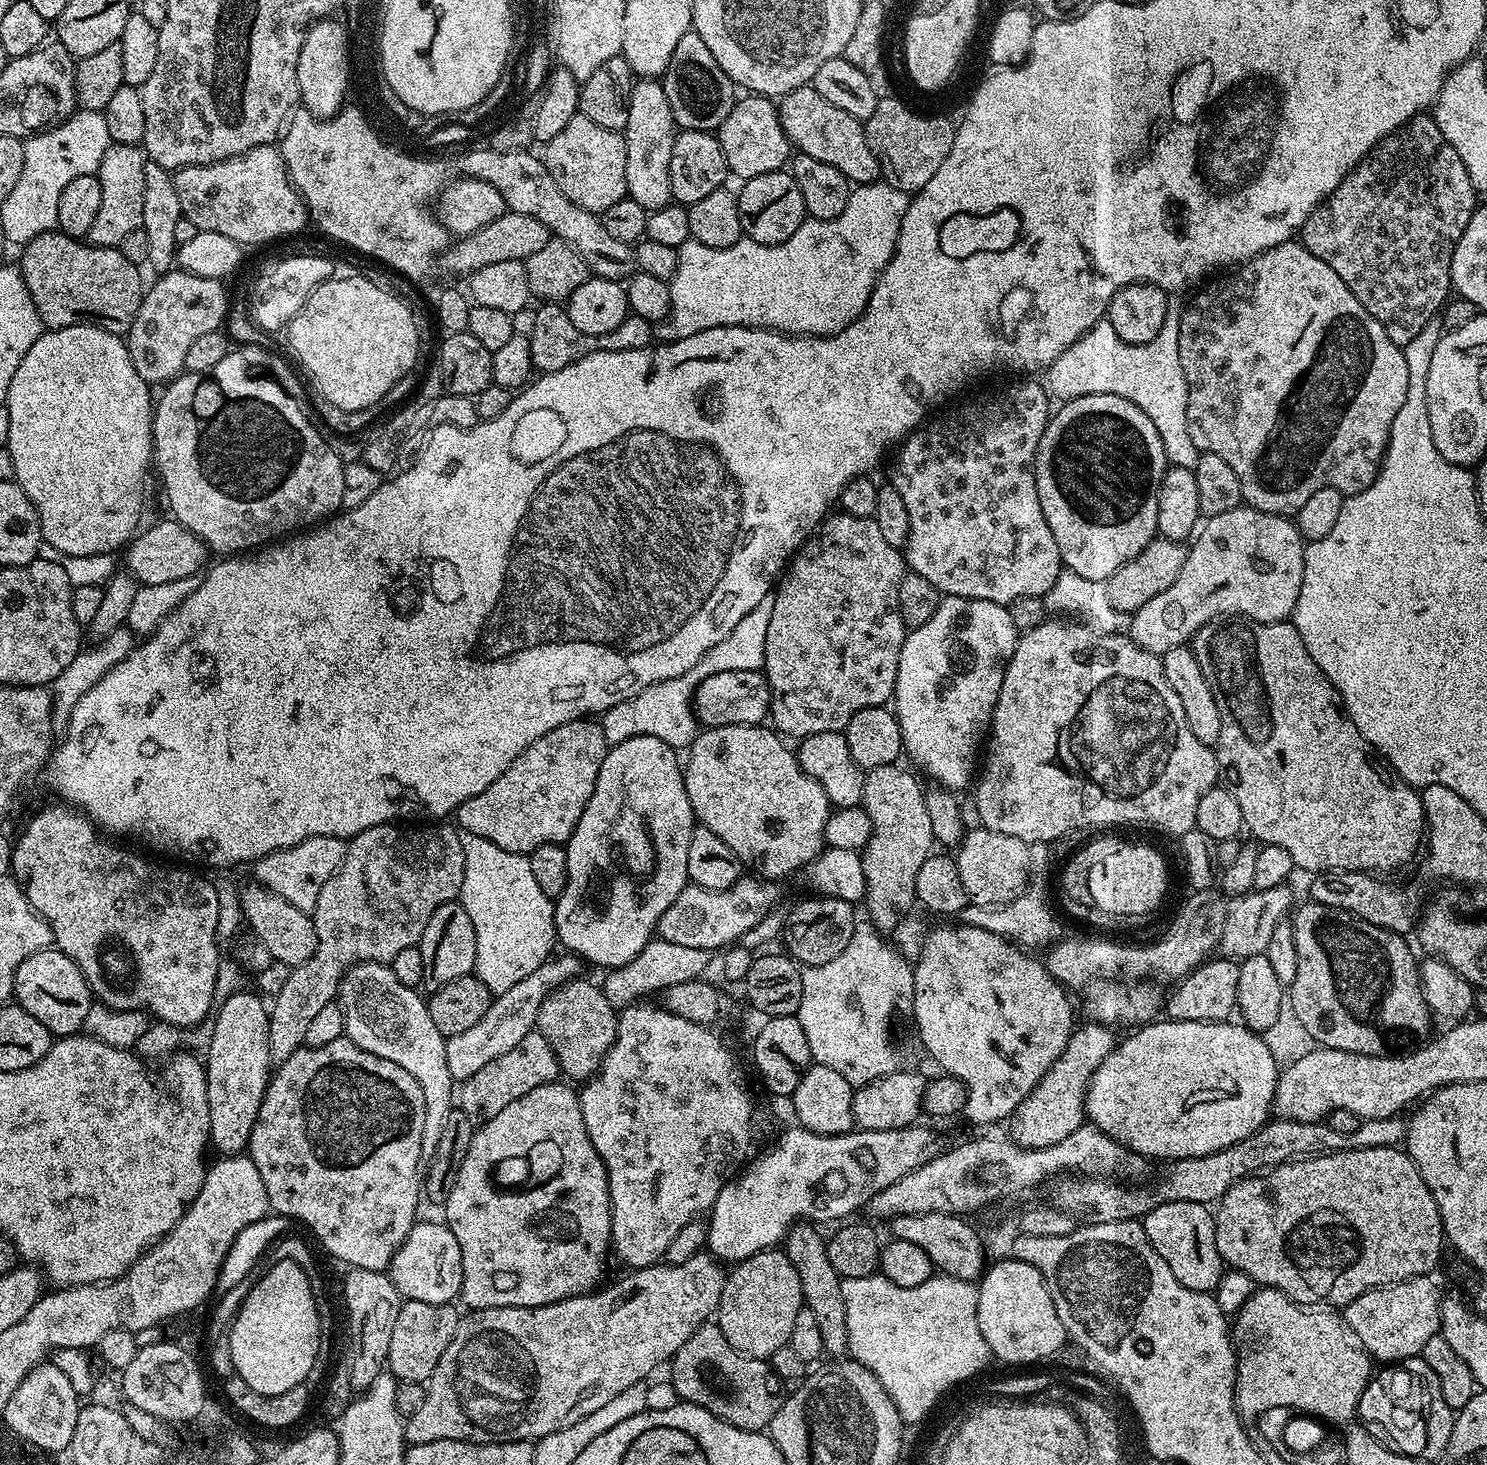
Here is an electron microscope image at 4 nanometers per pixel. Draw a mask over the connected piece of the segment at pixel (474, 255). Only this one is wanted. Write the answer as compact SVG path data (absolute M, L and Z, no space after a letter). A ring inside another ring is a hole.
M506 210L502 218L496 218L490 226L478 230L472 236L459 237L444 253L442 264L445 264L454 275L467 278L472 273L482 270L482 266L491 266L493 262L528 260L530 254L538 254L538 250L546 246L548 239L550 239L548 228L542 222L538 222L538 218Z

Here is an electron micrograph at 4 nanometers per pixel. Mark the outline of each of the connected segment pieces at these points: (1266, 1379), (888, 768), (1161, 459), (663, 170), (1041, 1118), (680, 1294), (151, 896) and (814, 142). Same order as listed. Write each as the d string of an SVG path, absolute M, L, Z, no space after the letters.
M1257 1287L1256 1293L1235 1313L1230 1335L1236 1352L1236 1409L1245 1421L1255 1421L1260 1411L1274 1406L1274 1378L1302 1378L1300 1400L1308 1410L1320 1412L1338 1421L1357 1419L1358 1401L1374 1375L1374 1361L1360 1344L1359 1338L1348 1329L1343 1315L1320 1306L1294 1304L1276 1288Z
M899 763L887 764L886 766L874 766L864 773L864 798L862 807L864 812L872 820L872 836L868 844L862 849L860 861L864 867L866 878L866 890L862 907L868 911L867 919L877 928L881 934L889 934L900 924L900 919L911 910L912 904L917 903L916 879L922 862L926 862L928 856L934 852L934 837L930 828L930 814L926 812L924 794L925 785L916 781L915 771L907 772L900 768Z
M1086 394L1082 398L1063 401L1060 409L1051 413L1046 430L1040 439L1040 445L1036 451L1036 485L1038 486L1038 502L1042 506L1042 514L1046 514L1046 522L1050 526L1050 534L1054 534L1054 542L1058 542L1058 554L1060 555L1063 567L1067 571L1078 574L1089 582L1106 582L1126 562L1130 562L1142 550L1146 550L1149 542L1157 539L1158 533L1158 490L1169 467L1168 459L1162 446L1162 438L1158 430L1154 430L1154 422L1138 410L1134 402L1126 402L1126 398L1118 398L1114 394Z
M656 78L637 79L630 94L630 118L626 118L622 133L626 142L626 190L627 199L638 202L648 212L657 212L673 203L670 154L674 151L677 131L663 83Z
M1084 1022L1081 1028L1079 1025L1073 1031L1054 1066L1042 1074L1038 1086L1034 1086L1034 1090L1030 1090L1026 1099L1016 1107L1010 1120L1010 1139L1013 1144L1023 1148L1054 1146L1062 1142L1062 1138L1070 1138L1070 1134L1074 1134L1074 1130L1085 1123L1084 1096L1088 1093L1088 1084L1098 1066L1102 1066L1118 1043L1118 1036L1112 1032L1115 1031L1109 1025L1095 1022Z
M701 1250L696 1256L682 1262L681 1265L661 1262L651 1264L648 1268L638 1268L629 1271L628 1276L621 1278L617 1284L601 1287L599 1290L585 1292L582 1296L571 1296L546 1306L537 1308L481 1308L473 1311L472 1316L465 1315L461 1319L458 1330L454 1334L454 1342L446 1346L446 1354L438 1358L438 1366L434 1366L434 1374L428 1381L422 1398L422 1406L414 1410L412 1416L407 1417L404 1426L404 1439L409 1445L422 1442L438 1442L439 1440L469 1440L475 1444L501 1444L502 1442L518 1442L526 1440L535 1442L546 1434L554 1434L566 1426L574 1426L578 1418L586 1418L586 1414L606 1406L622 1390L630 1390L630 1386L644 1384L647 1376L659 1364L667 1365L675 1356L676 1351L684 1345L686 1338L694 1334L701 1324L707 1324L713 1319L716 1308L722 1298L722 1286L726 1275L726 1268L721 1261L707 1251Z
M63 802L55 803L38 809L25 822L24 829L20 832L20 837L15 837L12 845L11 871L11 875L23 888L32 911L41 916L50 926L53 945L59 948L62 954L66 954L66 958L70 958L79 966L86 978L86 982L90 986L93 997L105 1007L112 1008L115 1012L145 1012L149 1017L159 1021L159 1023L173 1024L174 1027L181 1030L189 1030L188 1028L202 1023L204 1019L207 1021L218 1000L216 979L222 967L219 948L221 945L218 943L218 894L216 893L216 884L213 881L208 881L204 876L199 876L196 872L191 872L191 870L196 871L191 867L173 866L168 862L155 864L154 861L147 860L146 857L139 856L138 853L131 852L128 848L119 848L116 845L119 843L97 828L84 815L83 811Z
M803 84L801 88L779 97L778 111L782 130L786 130L788 141L797 153L810 154L810 158L818 158L818 162L826 162L834 166L834 170L842 170L844 177L856 186L881 179L880 164L870 150L863 123L846 114L846 110L838 110L838 106L826 102L826 98L822 98L811 84Z

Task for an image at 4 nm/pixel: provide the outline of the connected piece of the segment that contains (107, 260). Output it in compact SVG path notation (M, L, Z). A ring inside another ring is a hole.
M53 230L46 234L38 234L38 238L34 238L29 244L23 245L18 261L18 267L22 278L26 282L26 290L30 290L30 298L34 302L34 306L40 315L40 323L45 329L65 328L66 326L74 326L75 324L93 324L107 332L113 332L115 336L123 337L130 330L130 326L134 326L134 318L138 314L138 306L144 301L146 291L145 285L140 285L141 269L137 265L130 263L125 256L120 253L119 248L97 248L88 242L81 242L77 237L65 236L59 230Z

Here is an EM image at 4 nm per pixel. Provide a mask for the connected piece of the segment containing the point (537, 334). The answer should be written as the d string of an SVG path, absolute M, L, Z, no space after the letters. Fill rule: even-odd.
M544 302L536 308L534 330L528 337L532 366L537 373L557 372L595 352L617 352L618 350L642 350L654 340L654 326L646 318L629 314L622 326L610 330L610 334L582 334L574 322L570 322L567 311L559 303Z

